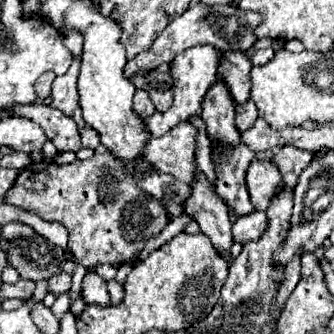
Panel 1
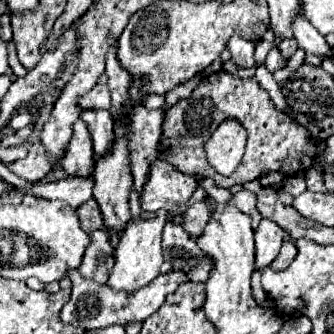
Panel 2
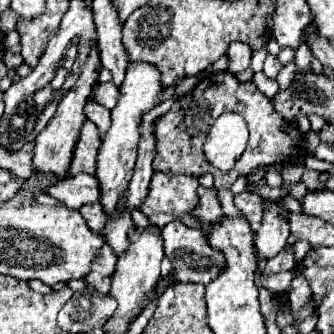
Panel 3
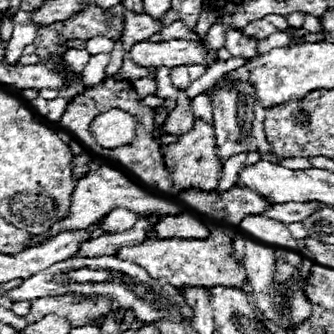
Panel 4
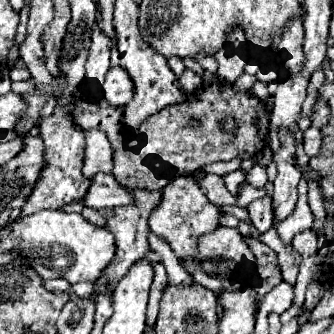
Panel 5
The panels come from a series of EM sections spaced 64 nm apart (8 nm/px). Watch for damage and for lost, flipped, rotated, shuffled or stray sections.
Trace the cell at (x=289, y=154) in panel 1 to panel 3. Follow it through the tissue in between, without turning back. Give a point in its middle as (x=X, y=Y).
(x=18, y=162)

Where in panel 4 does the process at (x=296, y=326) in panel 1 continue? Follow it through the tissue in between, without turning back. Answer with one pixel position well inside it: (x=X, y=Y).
(x=84, y=310)

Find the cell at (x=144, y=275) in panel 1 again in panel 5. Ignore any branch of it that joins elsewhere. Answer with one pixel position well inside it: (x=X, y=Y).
(x=178, y=19)

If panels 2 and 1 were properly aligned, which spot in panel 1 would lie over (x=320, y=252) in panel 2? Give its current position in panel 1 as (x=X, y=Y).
(x=10, y=90)

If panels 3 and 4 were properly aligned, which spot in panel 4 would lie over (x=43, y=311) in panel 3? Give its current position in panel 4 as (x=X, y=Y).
(x=333, y=259)

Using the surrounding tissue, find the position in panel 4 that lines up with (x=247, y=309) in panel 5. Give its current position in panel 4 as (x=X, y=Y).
(x=279, y=63)

